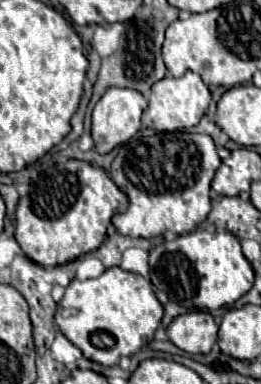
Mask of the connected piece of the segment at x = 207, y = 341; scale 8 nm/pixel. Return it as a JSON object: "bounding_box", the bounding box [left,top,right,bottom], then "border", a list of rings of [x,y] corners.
{"bounding_box":[167,312,217,354],"border":[[[187,312],[169,324],[167,336],[189,354],[209,354],[217,340],[217,324],[209,312]]]}

